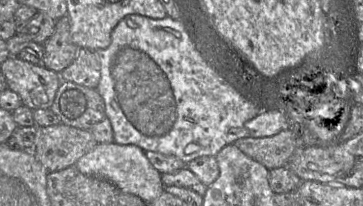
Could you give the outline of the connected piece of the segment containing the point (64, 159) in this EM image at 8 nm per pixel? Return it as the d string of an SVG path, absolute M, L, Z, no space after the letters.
M60 123L37 129L32 153L50 173L74 166L97 144L90 130Z

